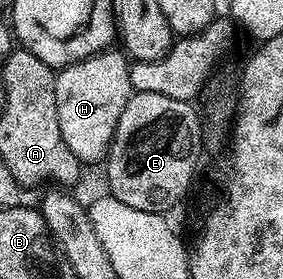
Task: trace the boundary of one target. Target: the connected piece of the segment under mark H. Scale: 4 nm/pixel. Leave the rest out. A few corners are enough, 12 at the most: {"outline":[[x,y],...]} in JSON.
{"outline":[[124,50],[56,72],[59,133],[82,165],[108,156],[134,94]]}

